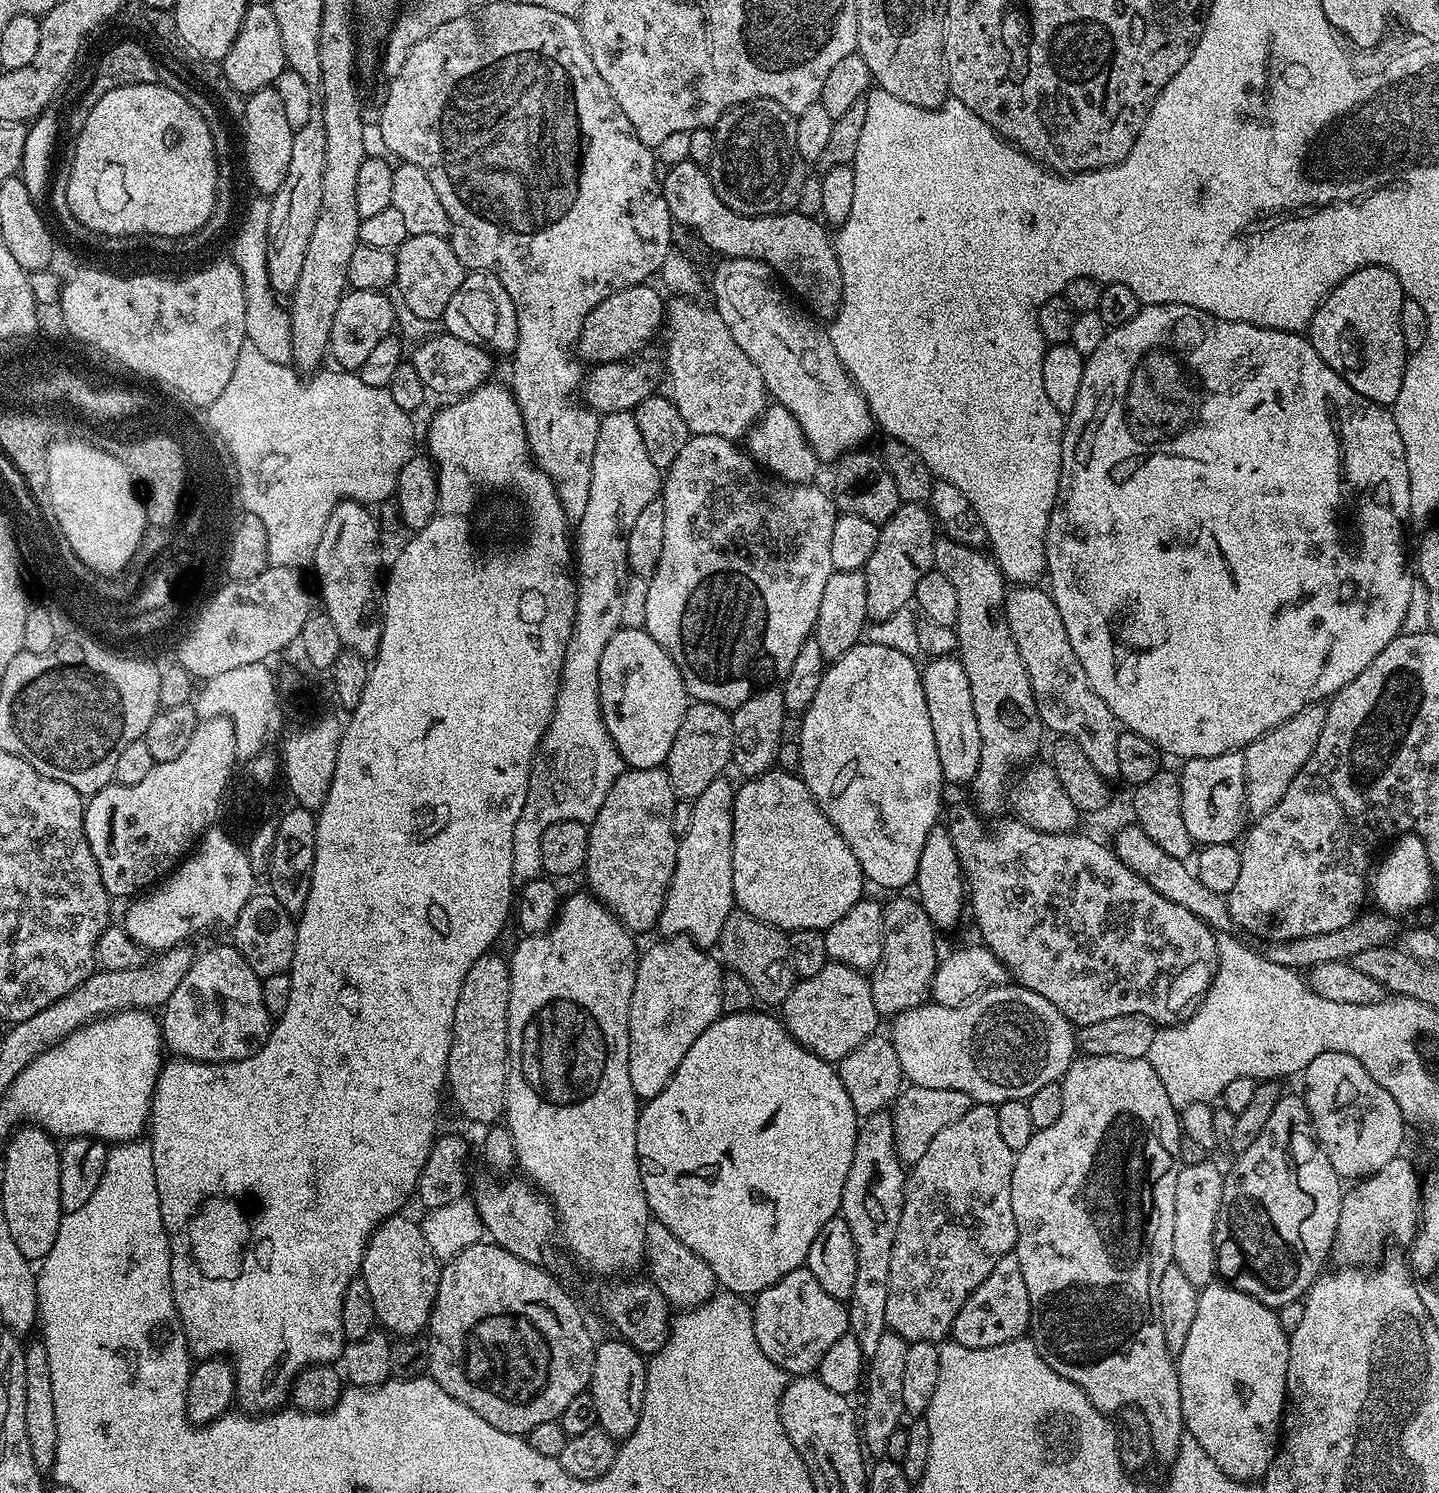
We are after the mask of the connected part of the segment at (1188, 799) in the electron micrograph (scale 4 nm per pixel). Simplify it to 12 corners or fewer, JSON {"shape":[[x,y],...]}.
{"shape":[[1243,751],[1184,760],[1182,818],[1200,846],[1246,828]]}

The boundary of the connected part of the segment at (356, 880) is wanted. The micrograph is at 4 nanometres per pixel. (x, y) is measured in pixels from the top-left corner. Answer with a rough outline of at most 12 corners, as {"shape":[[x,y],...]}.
{"shape":[[520,407],[428,428],[250,1058],[150,1143],[277,1411],[438,1135],[576,617]]}

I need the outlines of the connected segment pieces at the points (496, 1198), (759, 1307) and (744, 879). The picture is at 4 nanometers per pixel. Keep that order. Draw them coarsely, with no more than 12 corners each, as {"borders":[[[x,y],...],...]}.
{"borders":[[[527,1179],[478,1181],[491,1243],[531,1264],[558,1232]],[[807,1266],[756,1293],[754,1338],[793,1377],[850,1332]],[[799,775],[745,779],[735,907],[788,932],[865,895],[854,850]]]}

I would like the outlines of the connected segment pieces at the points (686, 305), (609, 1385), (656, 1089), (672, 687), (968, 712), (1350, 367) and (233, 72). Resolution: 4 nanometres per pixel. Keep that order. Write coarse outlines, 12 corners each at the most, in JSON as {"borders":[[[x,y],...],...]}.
{"borders":[[[667,301],[666,388],[691,435],[770,400],[715,307]],[[619,1338],[596,1344],[598,1427],[628,1439],[644,1405],[645,1357]],[[685,937],[645,952],[630,1086],[668,1085],[724,1012],[721,961]],[[643,628],[598,662],[604,725],[628,768],[661,767],[690,703]],[[959,659],[922,668],[945,785],[971,785],[982,734]],[[1354,270],[1316,307],[1314,350],[1362,398],[1391,406],[1409,351],[1404,287]],[[249,3],[222,61],[241,94],[271,88],[287,62],[271,3]]]}

